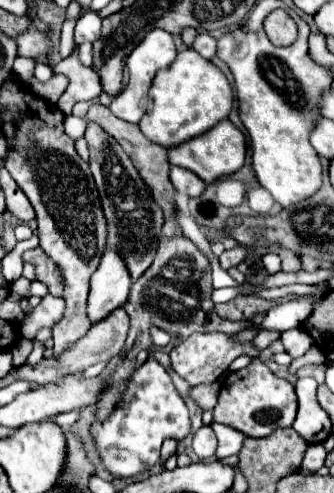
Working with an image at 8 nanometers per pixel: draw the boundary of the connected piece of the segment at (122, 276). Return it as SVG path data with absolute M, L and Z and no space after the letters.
M106 249L100 267L90 277L90 297L88 297L88 319L98 323L106 319L110 311L122 307L128 301L132 279L126 271L122 257L116 251Z

